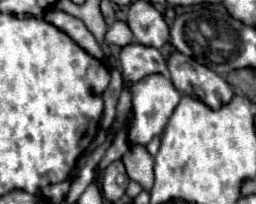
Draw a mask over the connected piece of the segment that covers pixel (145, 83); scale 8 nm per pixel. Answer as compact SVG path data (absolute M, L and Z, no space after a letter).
M147 75L141 83L131 87L131 123L127 129L127 137L131 145L147 145L155 135L161 135L173 109L181 101L181 93L171 85L171 79L165 75Z

